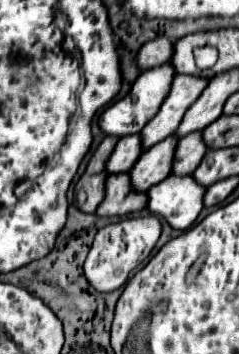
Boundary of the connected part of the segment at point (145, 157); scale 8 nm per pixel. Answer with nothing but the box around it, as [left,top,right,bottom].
[129,135,179,191]

